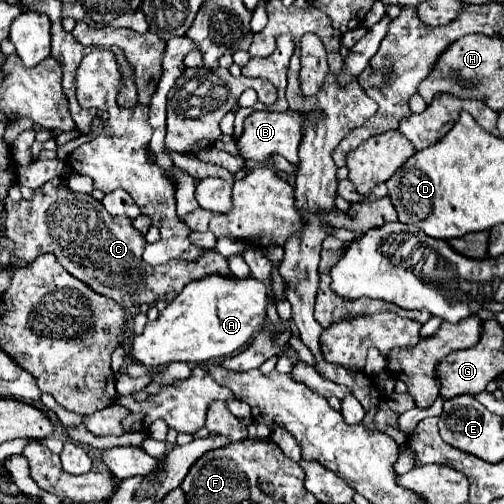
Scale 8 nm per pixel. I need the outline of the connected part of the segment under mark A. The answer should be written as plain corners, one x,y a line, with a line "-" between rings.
206,275
206,279
188,283
182,293
160,311
158,321
148,323
144,333
134,337
132,357
146,367
162,367
172,361
204,363
230,357
264,327
268,303
278,303
276,293
252,275
246,279

